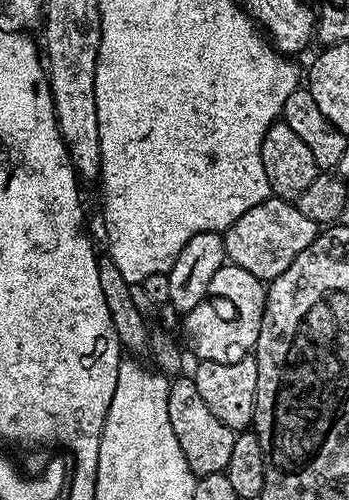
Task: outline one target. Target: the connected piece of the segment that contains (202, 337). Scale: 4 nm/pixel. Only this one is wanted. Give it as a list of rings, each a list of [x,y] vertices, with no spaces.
[[[229,262],[212,276],[209,295],[199,306],[185,313],[182,338],[199,361],[238,362],[253,353],[258,342],[263,308],[266,305],[265,283],[254,274]]]

